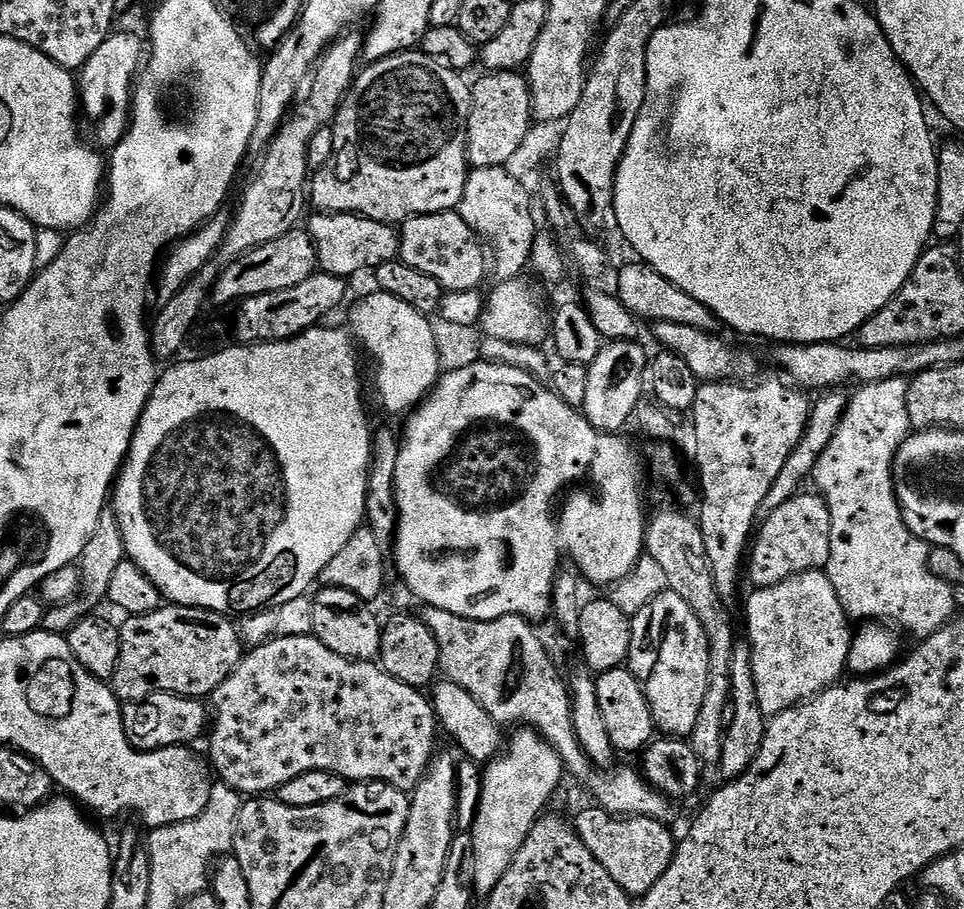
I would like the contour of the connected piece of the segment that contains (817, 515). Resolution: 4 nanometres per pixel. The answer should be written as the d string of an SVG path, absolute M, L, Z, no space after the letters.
M801 494L778 506L774 514L763 517L758 531L754 536L754 543L750 548L750 572L752 568L753 585L756 588L769 588L775 584L786 582L792 576L797 576L803 572L814 572L827 569L828 559L830 558L830 510L824 497L819 494L807 496Z

